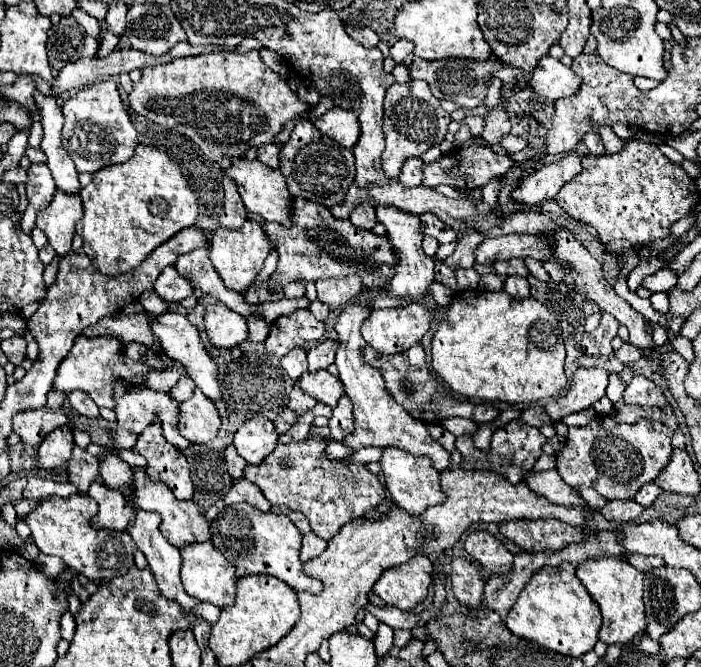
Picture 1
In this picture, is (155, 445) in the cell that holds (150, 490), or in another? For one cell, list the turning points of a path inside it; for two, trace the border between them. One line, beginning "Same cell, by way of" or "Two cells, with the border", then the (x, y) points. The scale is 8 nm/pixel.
Two cells, with the border (146, 467), (146, 469), (148, 469), (149, 476), (152, 477), (153, 480), (164, 482), (173, 491), (175, 498), (186, 501), (192, 500)

